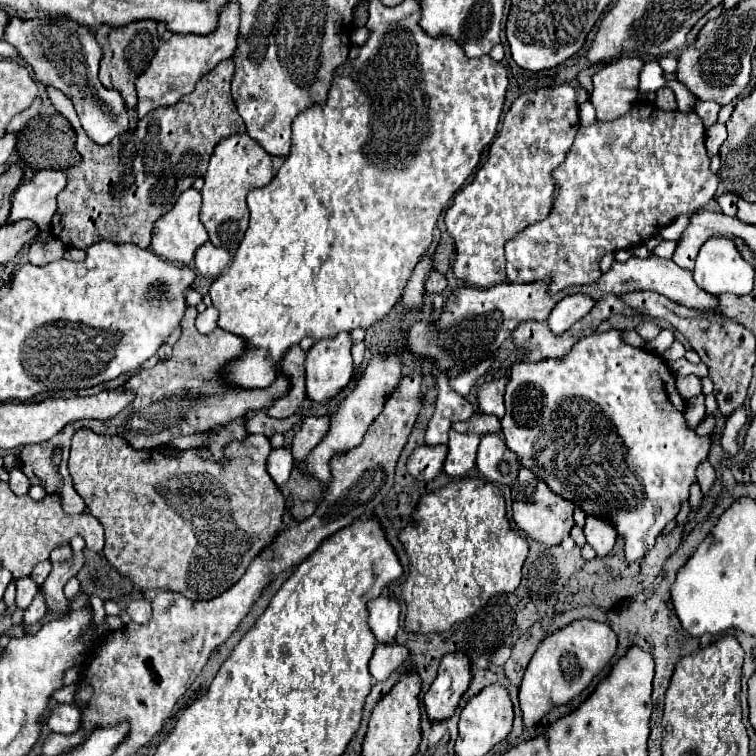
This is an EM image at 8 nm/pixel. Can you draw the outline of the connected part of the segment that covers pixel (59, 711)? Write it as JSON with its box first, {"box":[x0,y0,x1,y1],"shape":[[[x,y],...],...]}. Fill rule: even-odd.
{"box":[48,704,80,734],"shape":[[[60,704],[48,716],[48,728],[60,734],[74,734],[80,726],[80,710],[72,704]]]}

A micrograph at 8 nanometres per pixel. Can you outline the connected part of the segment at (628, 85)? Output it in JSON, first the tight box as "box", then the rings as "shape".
{"box":[590,58,642,120],"shape":[[[616,58],[594,74],[594,92],[590,102],[596,108],[598,120],[616,120],[626,114],[638,98],[638,82],[642,58]]]}

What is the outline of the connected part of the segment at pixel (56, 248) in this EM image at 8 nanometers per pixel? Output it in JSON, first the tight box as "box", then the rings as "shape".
{"box":[28,236,66,264],"shape":[[[48,236],[46,242],[32,242],[30,244],[30,250],[28,250],[28,260],[32,264],[48,264],[48,262],[54,262],[54,260],[60,260],[66,252],[66,246],[62,242],[58,242],[56,236]]]}

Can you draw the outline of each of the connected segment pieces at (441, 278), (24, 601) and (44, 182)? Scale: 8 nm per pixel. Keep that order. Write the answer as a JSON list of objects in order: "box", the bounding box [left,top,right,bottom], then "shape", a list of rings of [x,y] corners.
[{"box":[426,272,448,294],"shape":[[[434,272],[432,278],[428,278],[428,282],[426,282],[426,290],[428,290],[430,294],[444,294],[446,286],[448,286],[448,280],[446,280],[446,276],[440,274],[440,272]]]},{"box":[16,578,38,610],"shape":[[[18,578],[16,580],[16,606],[26,610],[36,592],[38,592],[38,586],[32,578]]]},{"box":[8,170,66,230],"shape":[[[40,170],[18,186],[12,200],[8,224],[20,220],[32,220],[40,230],[48,230],[56,214],[56,196],[66,186],[66,174],[62,170]]]}]

